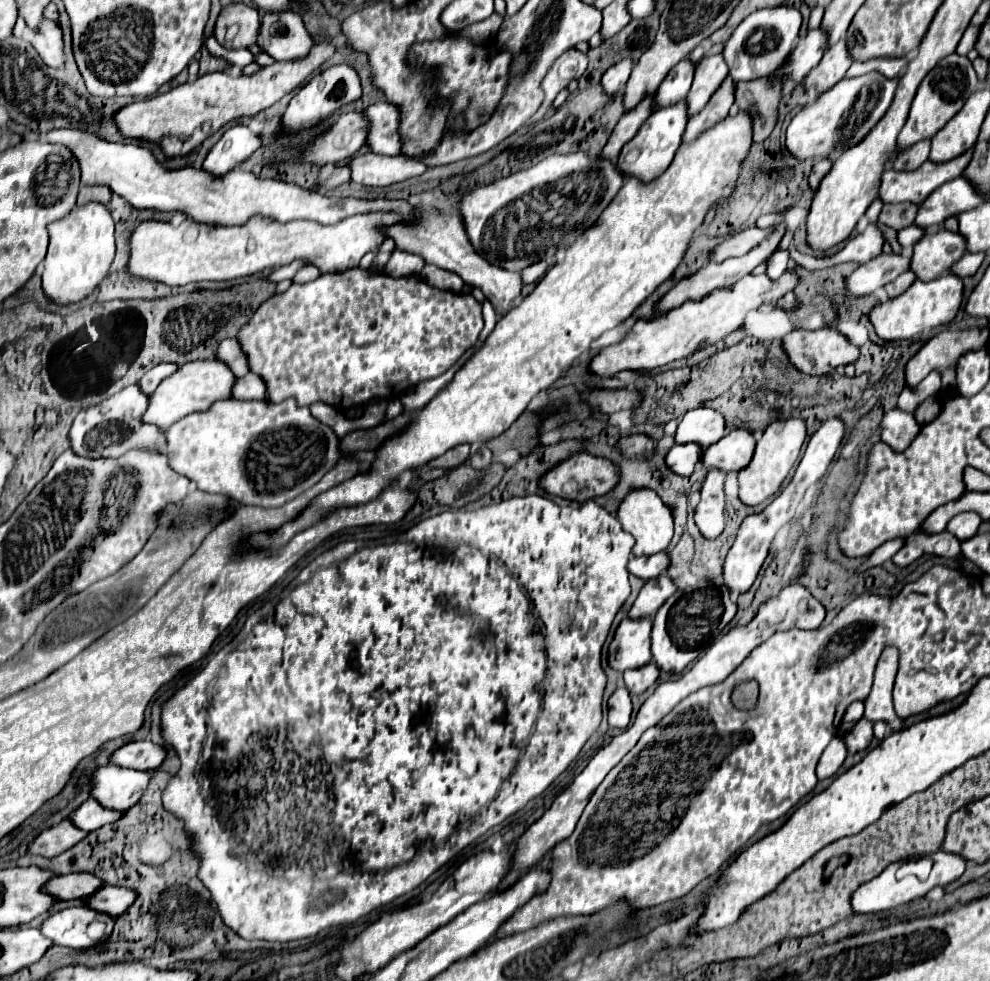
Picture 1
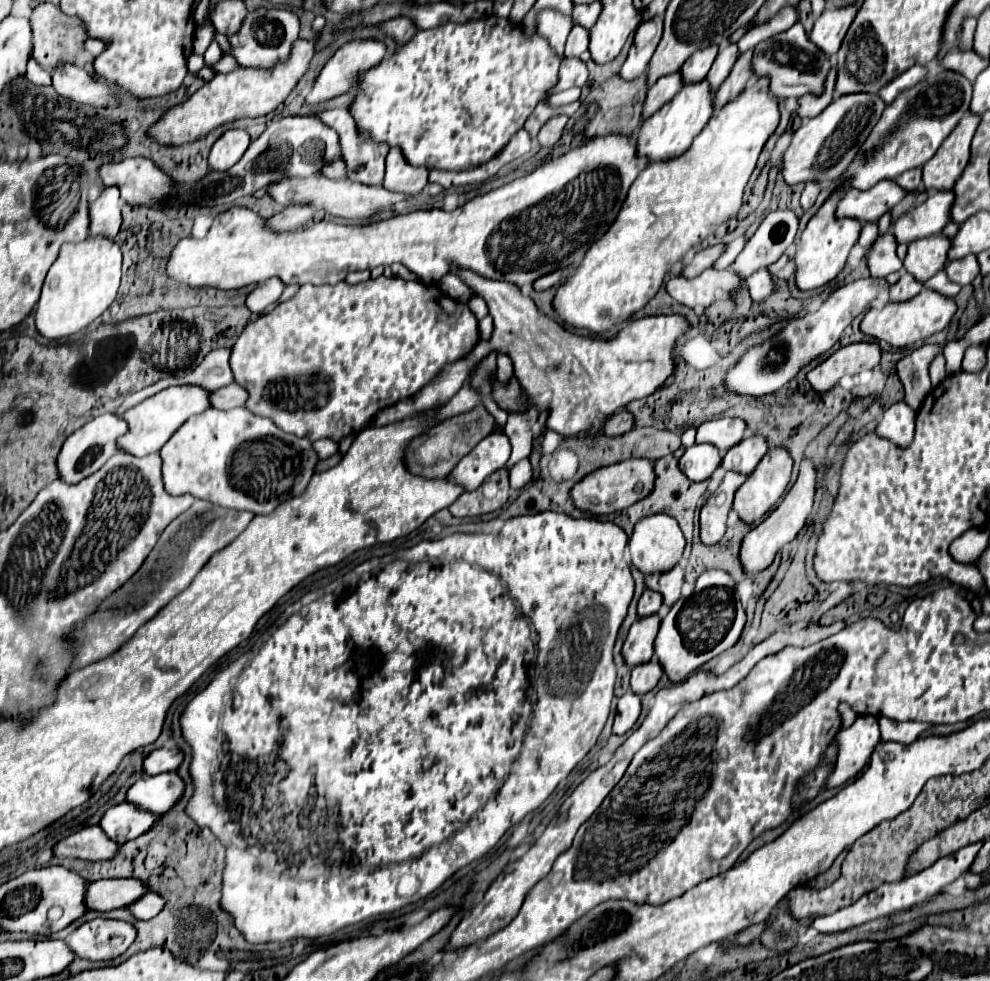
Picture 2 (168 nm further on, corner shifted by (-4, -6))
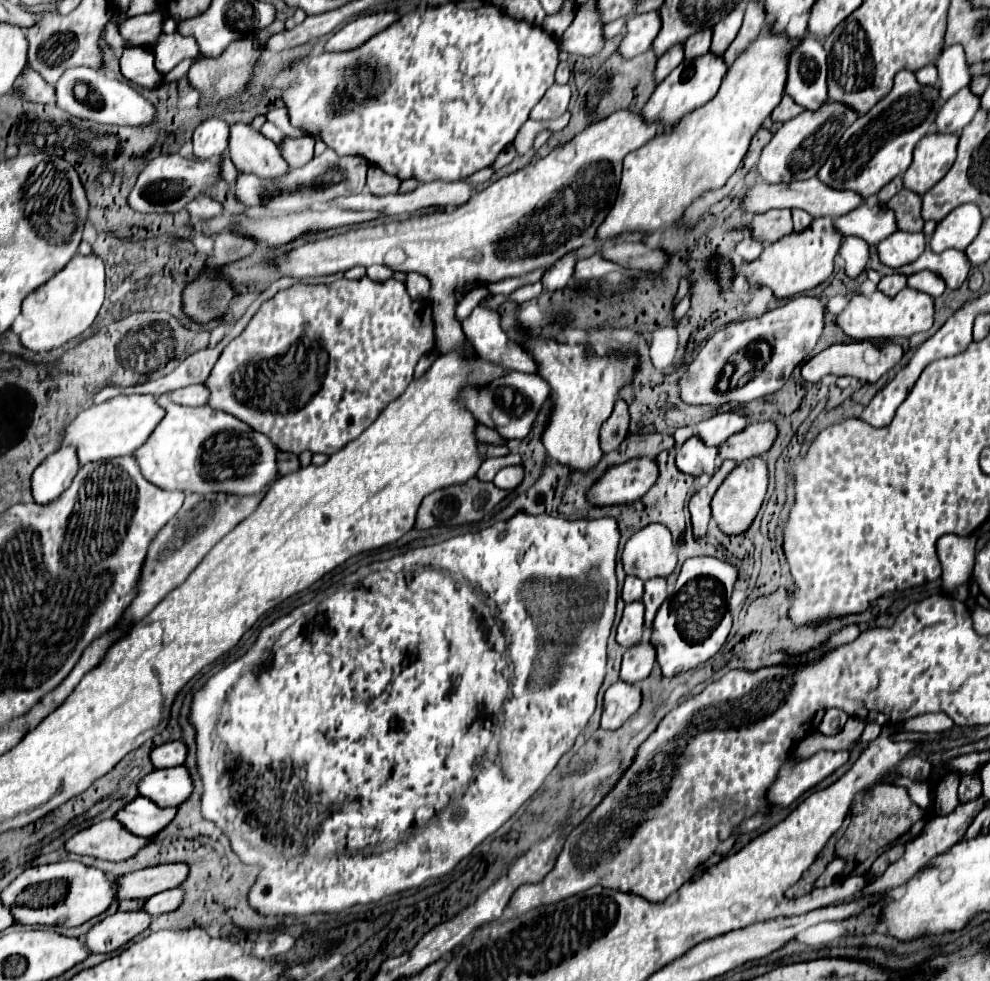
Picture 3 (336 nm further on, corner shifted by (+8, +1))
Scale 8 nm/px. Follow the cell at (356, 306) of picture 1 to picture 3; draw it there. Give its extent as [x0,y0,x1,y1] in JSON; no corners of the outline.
[204,277,434,455]

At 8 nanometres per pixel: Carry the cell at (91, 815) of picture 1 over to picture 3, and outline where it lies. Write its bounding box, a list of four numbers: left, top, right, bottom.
[116,797,176,837]

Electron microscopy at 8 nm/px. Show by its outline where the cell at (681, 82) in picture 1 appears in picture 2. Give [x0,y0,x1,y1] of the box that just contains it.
[682,46,718,84]

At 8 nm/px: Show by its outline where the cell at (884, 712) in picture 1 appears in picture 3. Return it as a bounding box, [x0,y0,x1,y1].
[898,713,954,733]

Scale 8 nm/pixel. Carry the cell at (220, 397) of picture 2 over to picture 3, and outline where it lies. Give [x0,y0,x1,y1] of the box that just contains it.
[170,385,208,407]

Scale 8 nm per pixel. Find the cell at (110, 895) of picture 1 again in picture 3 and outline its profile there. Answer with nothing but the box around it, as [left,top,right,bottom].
[144,889,184,915]

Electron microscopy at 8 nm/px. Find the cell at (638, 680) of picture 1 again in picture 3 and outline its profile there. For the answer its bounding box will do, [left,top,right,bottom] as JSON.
[620,643,656,685]

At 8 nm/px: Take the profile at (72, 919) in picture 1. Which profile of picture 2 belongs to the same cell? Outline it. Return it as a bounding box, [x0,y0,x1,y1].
[68,918,136,960]

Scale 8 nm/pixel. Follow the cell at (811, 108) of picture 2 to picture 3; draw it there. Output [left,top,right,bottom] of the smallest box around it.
[770,95,804,123]

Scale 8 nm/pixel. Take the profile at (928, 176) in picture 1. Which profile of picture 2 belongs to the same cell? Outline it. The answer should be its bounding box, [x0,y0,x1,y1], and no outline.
[836,180,918,222]

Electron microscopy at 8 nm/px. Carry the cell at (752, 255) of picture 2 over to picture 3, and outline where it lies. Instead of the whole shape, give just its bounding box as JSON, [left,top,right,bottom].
[750,209,792,243]

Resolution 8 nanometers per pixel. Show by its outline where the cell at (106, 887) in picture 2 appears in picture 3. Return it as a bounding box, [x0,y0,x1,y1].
[118,863,186,899]

